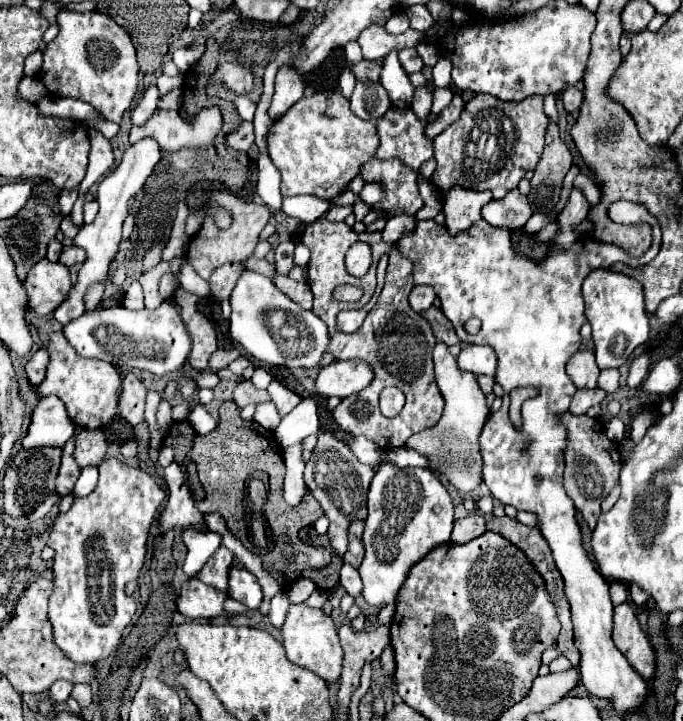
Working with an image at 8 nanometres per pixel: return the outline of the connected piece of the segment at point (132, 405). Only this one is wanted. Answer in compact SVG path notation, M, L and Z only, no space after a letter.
M135 372L125 374L123 390L121 390L121 400L119 400L119 414L125 420L129 420L131 426L137 426L137 424L141 424L145 420L143 418L145 396L147 396L147 388L137 378L137 374Z

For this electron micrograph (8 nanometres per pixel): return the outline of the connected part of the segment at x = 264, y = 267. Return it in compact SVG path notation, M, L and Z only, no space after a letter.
M249 256L249 258L245 260L245 266L251 268L251 270L255 270L255 272L261 272L261 274L273 278L273 270L275 270L275 268L273 268L273 264L269 264L267 260L261 260L261 258L255 258L255 256Z

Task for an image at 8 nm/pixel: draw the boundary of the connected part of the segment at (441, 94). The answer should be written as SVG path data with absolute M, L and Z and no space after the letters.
M437 88L433 92L433 108L431 108L431 116L437 116L453 98L453 92L449 88Z

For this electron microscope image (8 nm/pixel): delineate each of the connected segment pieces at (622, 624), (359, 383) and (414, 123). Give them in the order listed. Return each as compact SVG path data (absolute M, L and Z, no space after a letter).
M629 602L615 606L613 612L613 642L629 660L629 664L643 676L651 678L655 672L655 654L650 639L639 626L635 610Z
M333 360L321 368L317 378L317 392L325 398L347 398L371 384L373 372L365 360Z
M391 106L389 112L377 120L377 134L379 134L379 148L377 158L399 158L403 164L419 170L425 160L433 156L433 142L425 138L423 120L419 120L411 108L395 108Z

